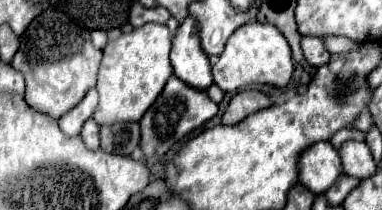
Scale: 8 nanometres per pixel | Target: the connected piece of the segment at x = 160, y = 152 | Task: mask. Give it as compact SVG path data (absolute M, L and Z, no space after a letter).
M170 77L164 91L160 93L160 97L140 119L140 135L142 135L140 149L144 153L144 161L146 163L160 161L174 143L184 139L194 129L202 127L216 113L218 113L218 105L208 97L206 91L192 91L192 87L186 87L180 79Z

